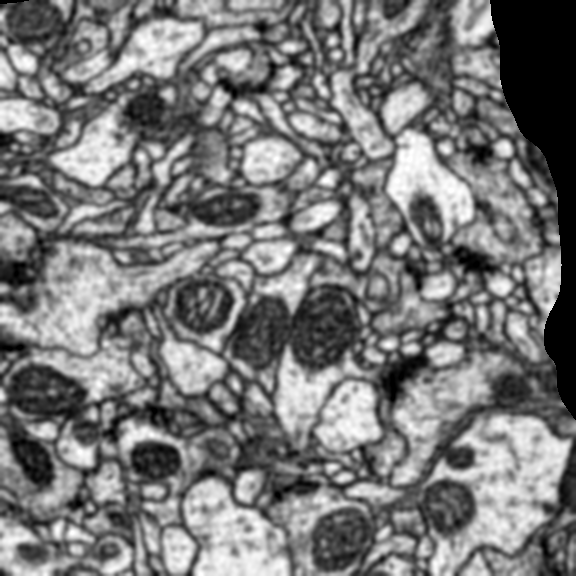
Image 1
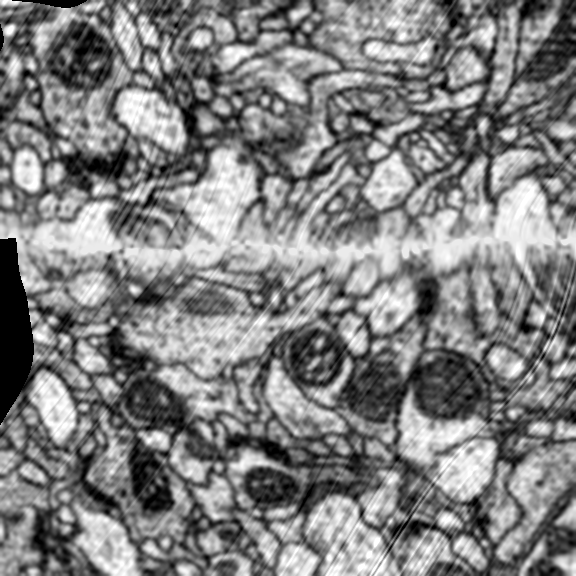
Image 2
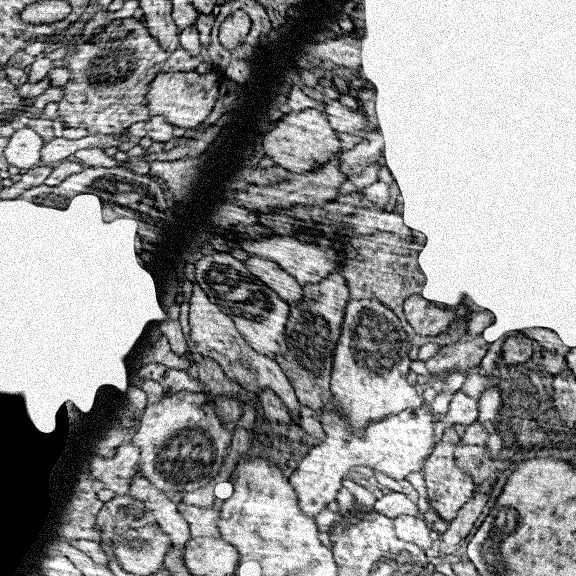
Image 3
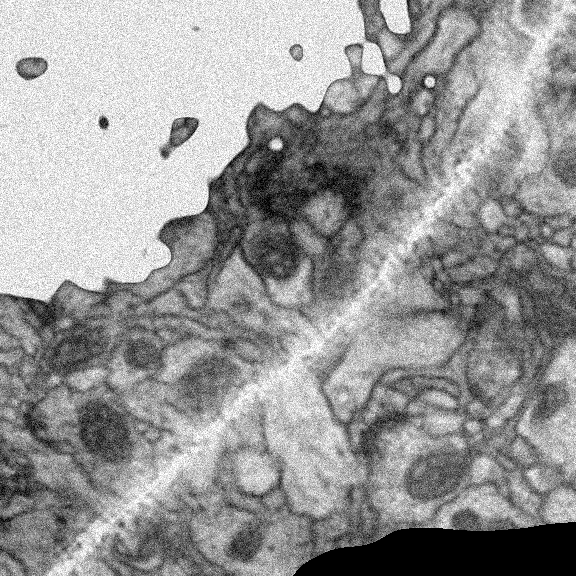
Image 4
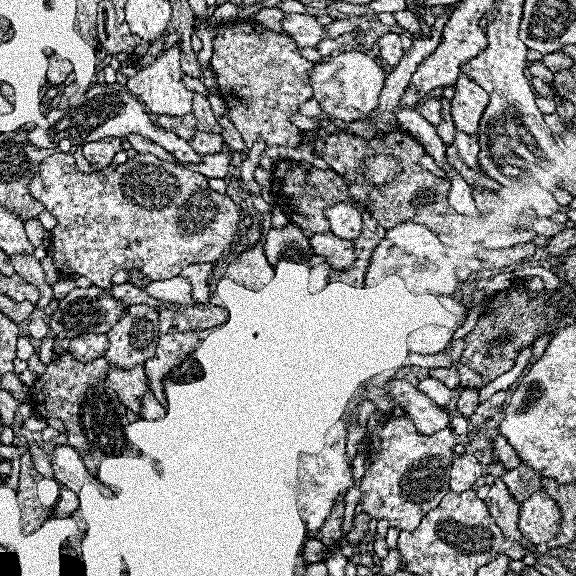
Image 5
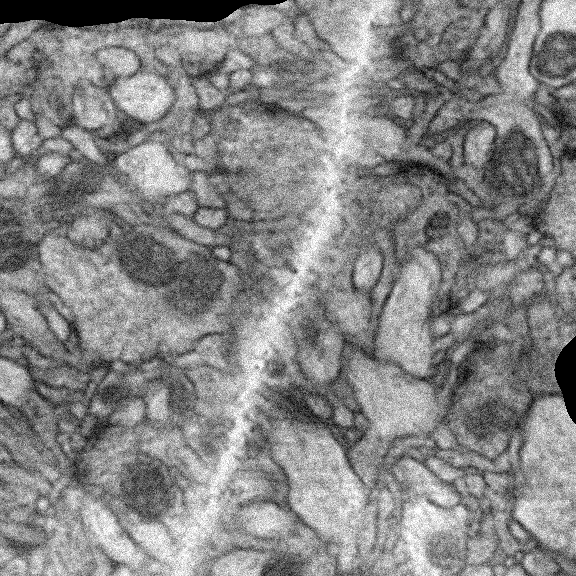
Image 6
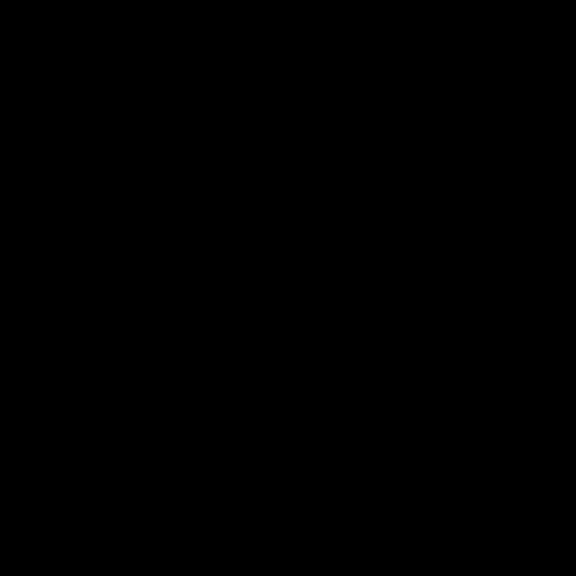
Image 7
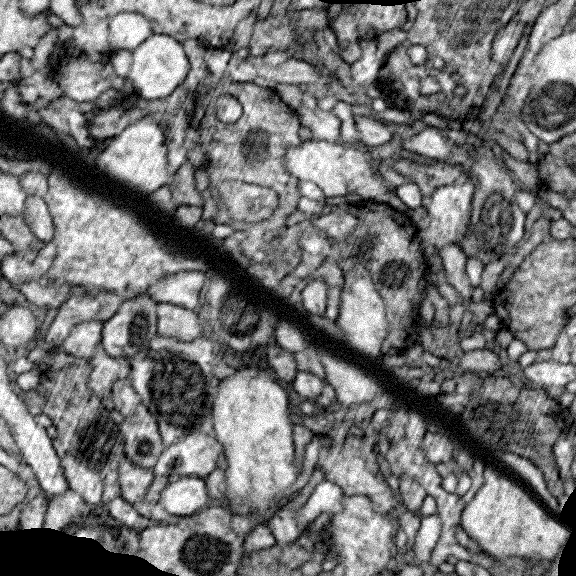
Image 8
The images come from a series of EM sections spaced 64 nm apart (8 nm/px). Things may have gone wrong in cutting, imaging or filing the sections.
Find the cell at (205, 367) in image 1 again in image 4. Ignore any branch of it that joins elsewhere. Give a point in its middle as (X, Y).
(240, 293)

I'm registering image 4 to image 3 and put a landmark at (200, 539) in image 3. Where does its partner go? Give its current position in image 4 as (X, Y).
(250, 447)

